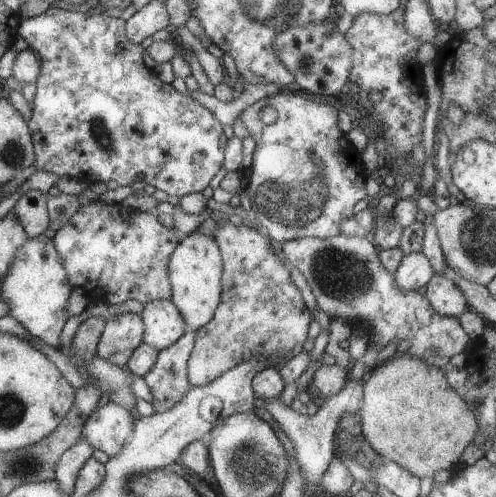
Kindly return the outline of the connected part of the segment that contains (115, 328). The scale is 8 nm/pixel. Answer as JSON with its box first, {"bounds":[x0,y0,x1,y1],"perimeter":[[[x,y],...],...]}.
{"bounds":[96,314,143,367],"perimeter":[[[121,314],[106,321],[96,354],[111,365],[126,367],[133,350],[142,342],[143,322],[137,314]]]}

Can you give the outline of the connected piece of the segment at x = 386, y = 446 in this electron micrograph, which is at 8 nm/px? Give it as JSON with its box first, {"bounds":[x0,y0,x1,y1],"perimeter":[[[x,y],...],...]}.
{"bounds":[359,353,478,480],"perimeter":[[[407,353],[377,363],[375,367],[373,374],[362,384],[359,412],[362,434],[371,449],[383,460],[392,461],[419,480],[432,477],[439,470],[451,472],[459,465],[463,450],[478,434],[472,406],[449,387],[443,369],[428,366]]]}

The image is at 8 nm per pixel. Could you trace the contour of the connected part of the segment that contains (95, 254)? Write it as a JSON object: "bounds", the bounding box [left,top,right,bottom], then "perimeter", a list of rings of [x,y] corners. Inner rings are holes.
{"bounds":[51,200,180,306],"perimeter":[[[97,200],[80,206],[67,223],[55,232],[51,240],[62,263],[67,283],[72,288],[81,287],[89,303],[114,305],[135,300],[143,306],[153,300],[171,297],[168,261],[180,238],[172,229],[159,224],[156,217],[148,211],[139,212],[124,208],[120,203],[103,203]]]}

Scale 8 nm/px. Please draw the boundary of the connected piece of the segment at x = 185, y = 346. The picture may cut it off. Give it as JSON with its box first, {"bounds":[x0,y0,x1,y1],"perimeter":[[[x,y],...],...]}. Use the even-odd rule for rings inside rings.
{"bounds":[142,329,194,413],"perimeter":[[[188,329],[171,346],[158,352],[155,365],[142,377],[151,394],[154,413],[175,407],[192,388],[187,377],[187,360],[194,344],[194,332]]]}

